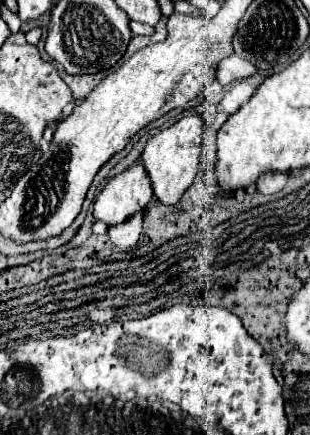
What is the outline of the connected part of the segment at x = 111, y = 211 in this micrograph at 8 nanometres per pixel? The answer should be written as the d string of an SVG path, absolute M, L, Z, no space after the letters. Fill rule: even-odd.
M135 163L125 173L113 177L97 195L93 203L93 219L103 221L107 227L119 225L143 211L151 197L153 189L149 177L145 177L141 163Z

